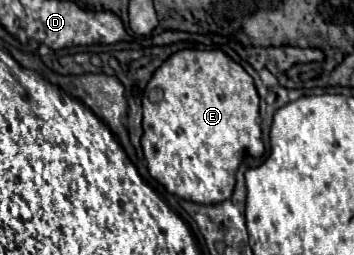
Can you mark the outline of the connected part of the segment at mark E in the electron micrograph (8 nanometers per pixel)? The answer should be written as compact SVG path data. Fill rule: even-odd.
M180 50L172 54L152 76L142 98L144 134L142 150L148 172L170 194L198 204L218 204L232 196L236 170L244 156L260 158L264 154L258 92L252 76L222 50Z

